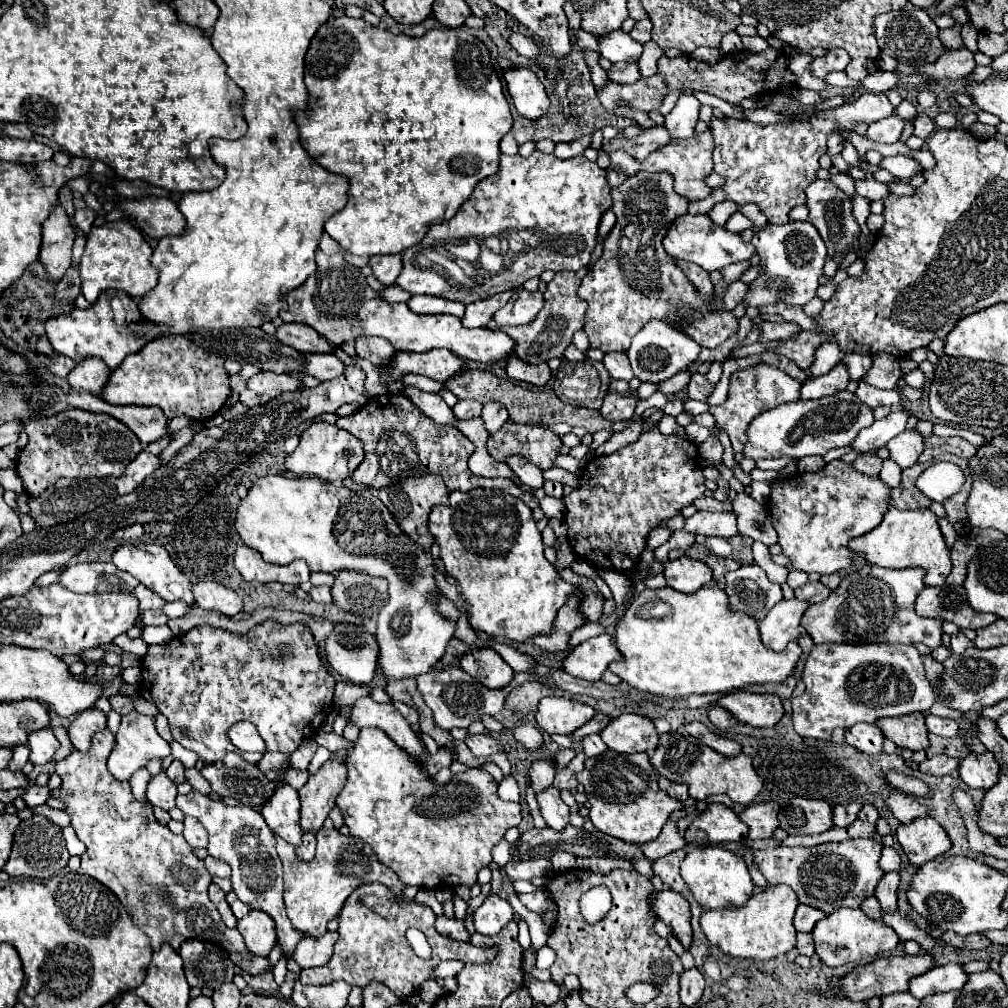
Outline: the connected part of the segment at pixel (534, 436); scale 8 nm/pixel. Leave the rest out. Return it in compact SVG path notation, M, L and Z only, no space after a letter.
M504 423L496 433L490 435L486 449L496 461L506 461L512 455L524 457L538 469L546 471L554 465L562 443L560 437L544 427Z

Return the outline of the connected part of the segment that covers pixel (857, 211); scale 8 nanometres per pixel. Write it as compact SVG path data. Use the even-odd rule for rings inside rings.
M856 195L854 197L854 205L852 205L852 213L854 213L856 223L860 225L860 231L862 233L870 233L868 227L866 227L866 215L870 213L870 201L864 199L864 197L860 197L860 195Z

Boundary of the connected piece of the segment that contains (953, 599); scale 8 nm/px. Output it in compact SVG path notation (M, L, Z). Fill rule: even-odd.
M960 585L924 587L916 597L916 613L932 619L952 621L960 629L982 629L998 619L996 615L978 615L966 603L966 591Z

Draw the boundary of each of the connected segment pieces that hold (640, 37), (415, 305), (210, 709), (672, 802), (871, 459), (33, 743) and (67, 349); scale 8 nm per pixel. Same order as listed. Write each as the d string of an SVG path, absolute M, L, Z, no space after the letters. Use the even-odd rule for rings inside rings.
M642 19L642 21L636 21L634 29L630 31L630 37L638 43L646 43L650 41L650 31L652 31L652 23L648 19Z
M412 297L408 301L408 307L414 313L450 313L456 317L464 315L464 305L462 303L454 303L448 299L438 299L438 297Z
M266 619L250 629L246 635L214 629L214 627L196 627L186 635L174 637L162 645L150 645L146 657L140 661L142 685L140 695L152 701L160 713L168 719L172 737L186 749L200 755L204 763L216 763L226 753L238 751L228 739L228 729L238 721L250 721L256 725L260 737L266 743L266 751L280 751L292 755L304 739L314 737L326 715L332 709L334 695L334 675L324 667L318 645L310 629L304 623L284 625L274 619ZM182 729L188 729L188 737L182 735Z
M608 749L594 759L586 759L586 767L576 775L576 779L584 785L588 803L592 805L590 819L594 827L628 843L642 845L656 839L668 821L668 815L684 807L678 803L678 799L670 799L670 795L658 787L658 775L646 753L626 755Z
M860 455L852 461L852 467L868 477L878 477L880 473L880 463L876 463L876 455Z
M50 727L38 729L28 735L28 745L30 745L30 761L34 765L46 765L52 761L52 755L58 749L58 739Z
M104 291L98 301L94 305L90 305L88 309L72 309L66 315L58 315L48 319L46 323L46 335L54 347L56 353L66 355L74 361L82 361L86 357L100 357L104 363L108 363L110 369L116 369L126 355L140 351L142 345L146 345L150 339L156 339L160 335L160 331L156 331L156 327L152 323L148 323L146 319L142 319L136 301L120 291ZM112 297L120 297L128 319L124 325L116 325L112 319L112 307L110 307L110 299Z

